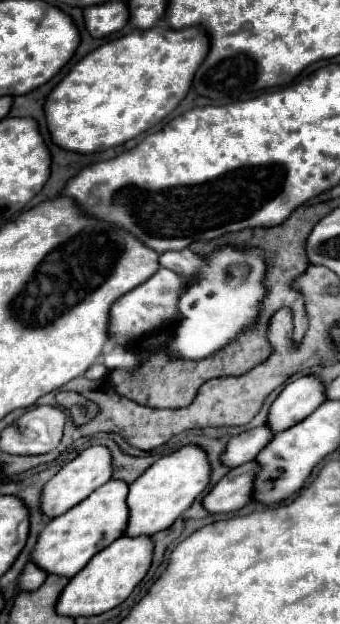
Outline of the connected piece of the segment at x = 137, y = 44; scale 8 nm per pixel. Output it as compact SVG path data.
M163 25L147 31L135 29L125 37L119 37L97 47L95 51L79 59L45 99L43 111L53 143L65 151L99 153L137 137L139 133L147 131L149 127L165 119L179 105L179 101L191 89L191 79L199 65L203 63L207 51L209 37L203 35L203 31L199 31L197 27L173 31L165 29Z

